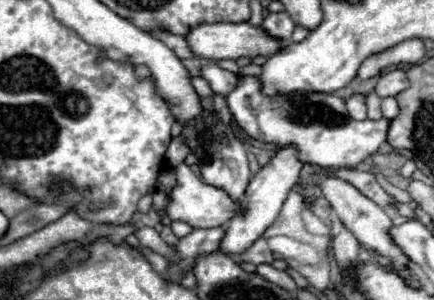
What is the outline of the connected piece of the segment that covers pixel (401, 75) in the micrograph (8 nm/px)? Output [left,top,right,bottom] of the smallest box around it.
[376,68,410,98]

